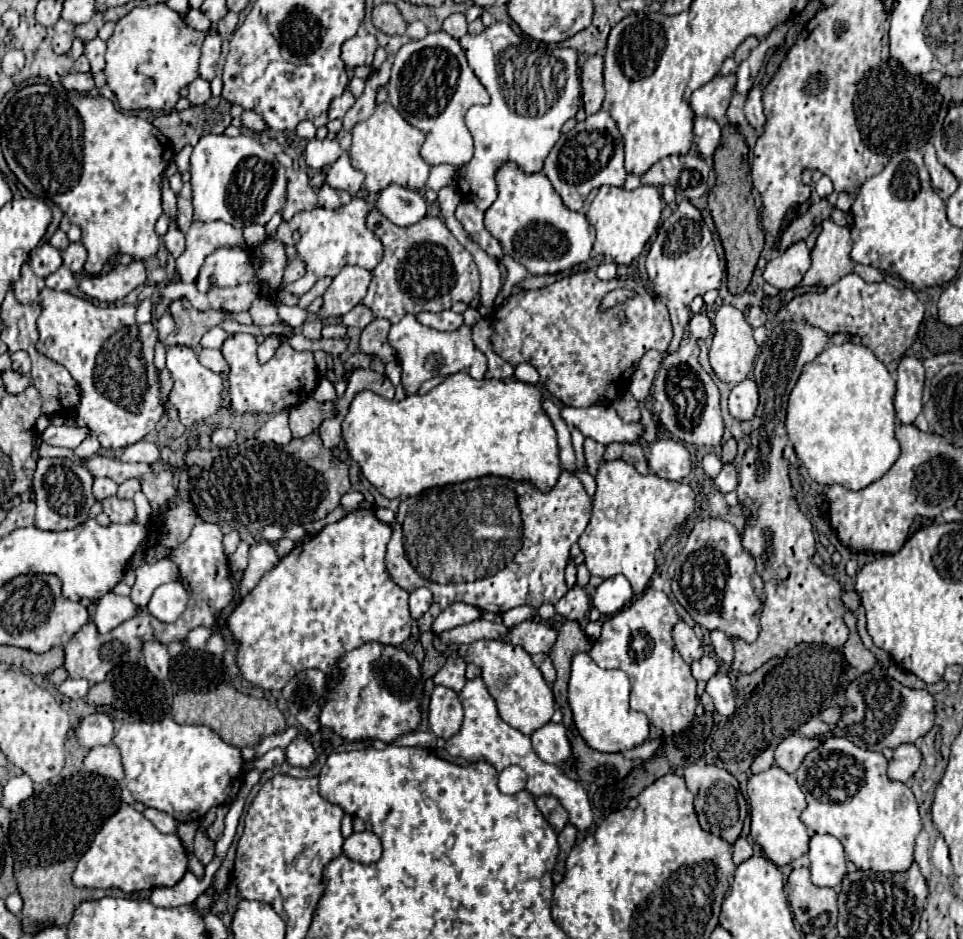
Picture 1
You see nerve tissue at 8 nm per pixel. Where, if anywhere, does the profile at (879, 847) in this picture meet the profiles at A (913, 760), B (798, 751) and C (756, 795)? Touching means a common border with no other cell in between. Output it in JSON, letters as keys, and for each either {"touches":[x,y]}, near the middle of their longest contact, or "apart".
{"A":{"touches":[892,780]},"B":{"touches":[810,752]},"C":{"touches":[806,804]}}

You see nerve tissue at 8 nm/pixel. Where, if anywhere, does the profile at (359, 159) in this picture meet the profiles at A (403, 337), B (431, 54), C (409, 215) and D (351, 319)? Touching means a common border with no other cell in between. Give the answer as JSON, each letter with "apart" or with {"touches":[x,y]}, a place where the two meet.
{"A":"apart","B":{"touches":[415,128]},"C":{"touches":[401,186]},"D":"apart"}

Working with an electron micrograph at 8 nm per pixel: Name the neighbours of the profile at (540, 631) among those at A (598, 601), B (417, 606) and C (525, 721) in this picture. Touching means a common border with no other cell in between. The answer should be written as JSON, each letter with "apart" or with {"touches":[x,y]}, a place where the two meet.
{"A":"apart","B":"apart","C":{"touches":[517,645]}}

